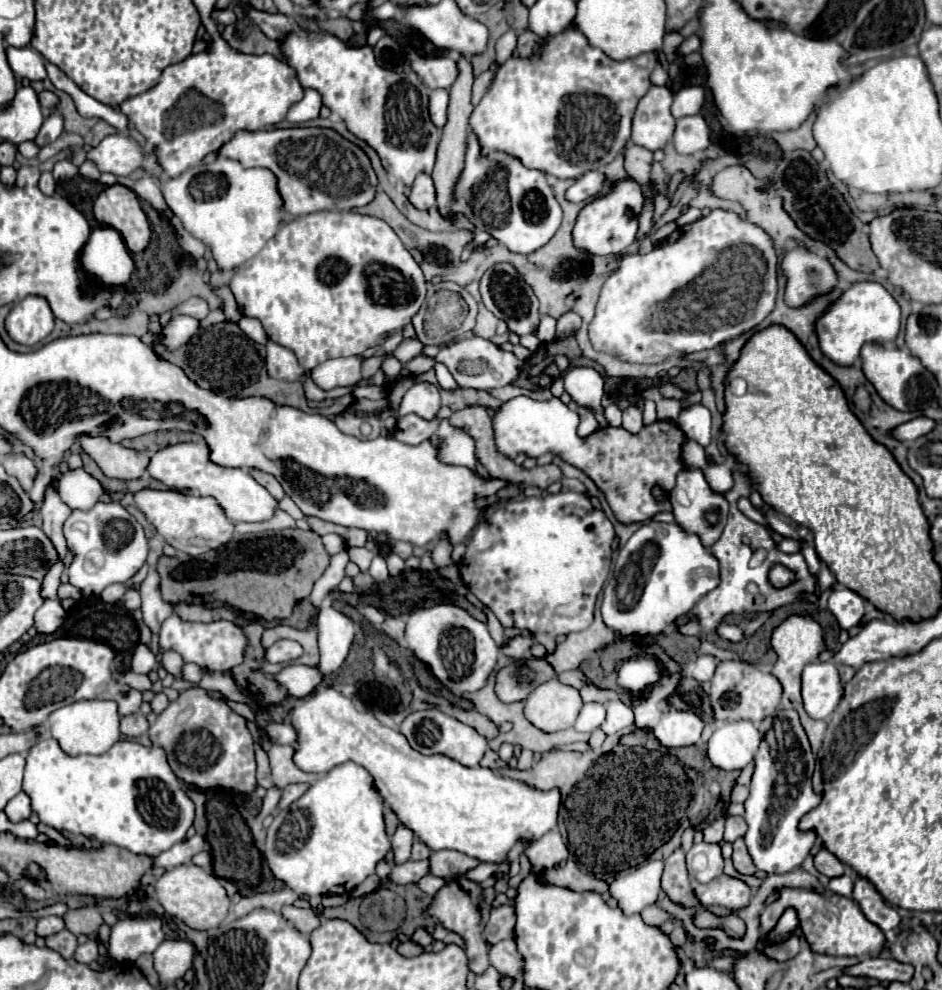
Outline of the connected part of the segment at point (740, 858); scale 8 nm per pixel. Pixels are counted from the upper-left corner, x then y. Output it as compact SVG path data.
M737 838L733 842L733 864L741 874L755 874L757 872L757 868L753 866L753 860L749 858L749 852L747 852L743 838Z

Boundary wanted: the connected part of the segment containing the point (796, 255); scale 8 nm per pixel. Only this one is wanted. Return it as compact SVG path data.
M797 246L783 254L781 270L787 280L785 302L787 306L805 306L821 294L829 294L837 286L837 272L831 262L813 248Z

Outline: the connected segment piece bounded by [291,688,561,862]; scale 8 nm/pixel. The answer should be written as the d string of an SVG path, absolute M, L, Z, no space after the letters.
M319 688L311 696L307 696L303 704L293 710L291 720L299 732L297 752L293 760L301 770L325 774L347 760L363 766L375 778L375 786L385 804L431 850L457 850L481 862L507 862L507 854L515 846L515 842L529 846L543 834L557 828L557 812L561 804L559 790L543 792L521 780L497 776L491 768L461 766L459 762L445 758L443 754L423 756L409 746L403 734L379 724L369 710L357 710L349 698L341 696L333 688Z

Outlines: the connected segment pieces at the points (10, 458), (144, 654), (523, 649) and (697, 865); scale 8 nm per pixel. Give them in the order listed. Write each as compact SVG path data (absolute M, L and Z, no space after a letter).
M5 454L1 458L1 464L3 464L3 468L9 476L15 476L21 482L25 492L31 490L33 480L37 476L37 466L27 456L23 456L23 454Z
M143 644L137 646L135 654L133 654L133 662L131 662L131 670L139 672L139 674L149 674L155 666L155 656L149 648L145 648Z
M515 636L515 638L507 638L505 644L499 650L507 658L523 658L529 652L531 644L533 644L531 638L527 638L527 636Z
M709 842L693 844L693 848L687 852L687 870L701 884L717 878L723 872L721 846Z

